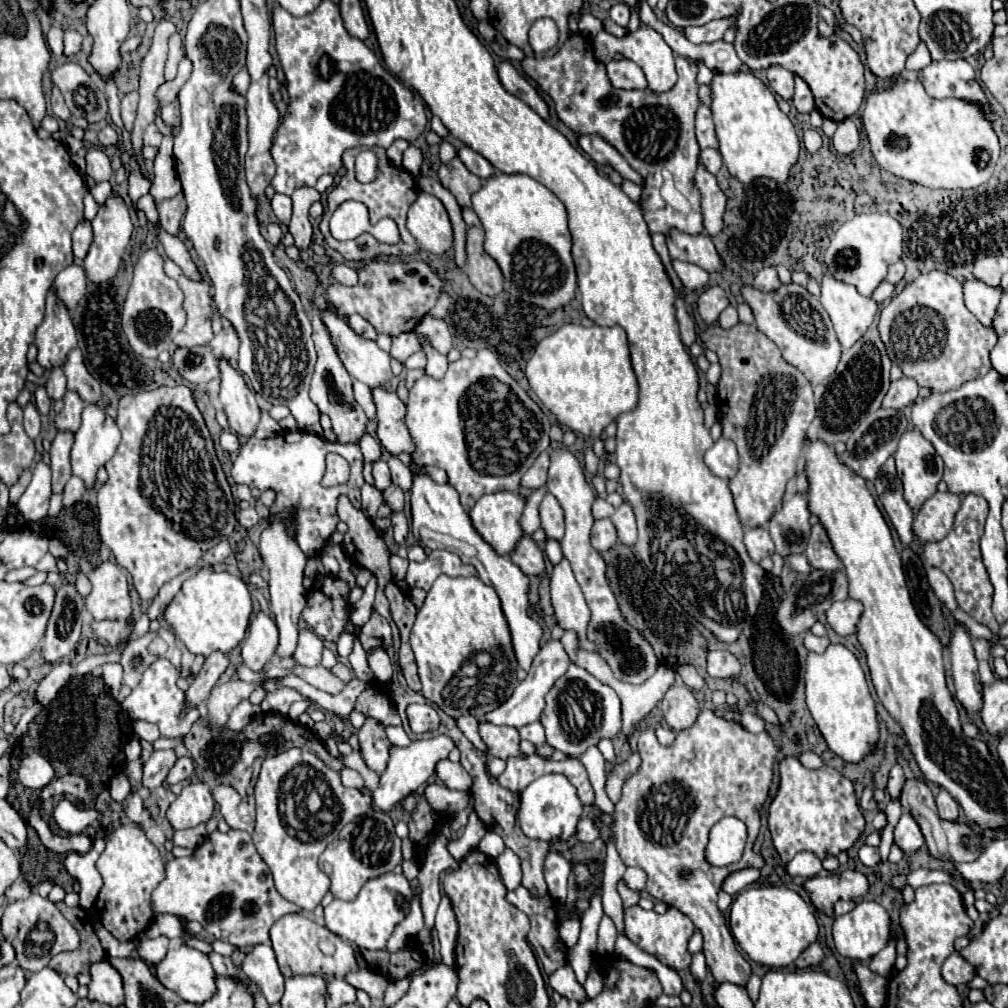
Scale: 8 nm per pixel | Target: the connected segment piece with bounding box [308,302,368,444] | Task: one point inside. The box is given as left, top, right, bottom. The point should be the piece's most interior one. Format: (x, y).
(331, 388)

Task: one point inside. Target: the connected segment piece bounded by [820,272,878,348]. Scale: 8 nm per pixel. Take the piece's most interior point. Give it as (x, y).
(851, 314)

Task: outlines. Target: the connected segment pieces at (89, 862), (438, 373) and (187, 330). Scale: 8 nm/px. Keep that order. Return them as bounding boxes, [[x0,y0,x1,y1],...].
[[66,834,106,912],[422,342,448,380],[164,258,212,346]]

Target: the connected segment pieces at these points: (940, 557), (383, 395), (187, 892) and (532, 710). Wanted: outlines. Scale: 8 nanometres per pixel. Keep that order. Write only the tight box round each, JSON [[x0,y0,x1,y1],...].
[[912,494,1000,632],[372,388,414,454],[152,830,302,948],[488,640,570,728]]

